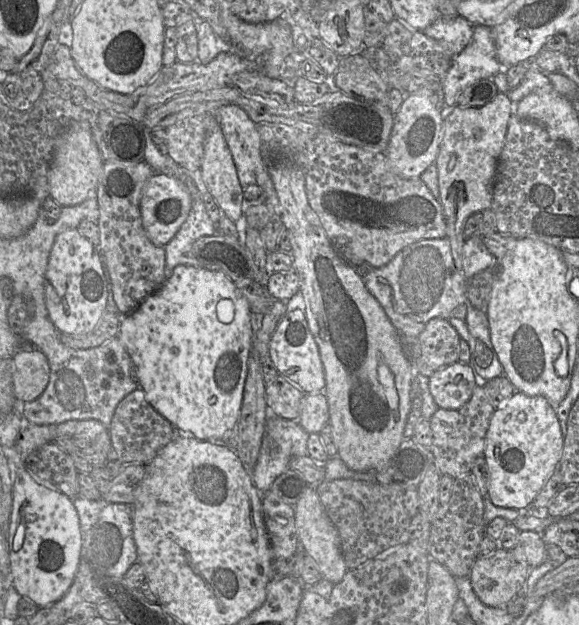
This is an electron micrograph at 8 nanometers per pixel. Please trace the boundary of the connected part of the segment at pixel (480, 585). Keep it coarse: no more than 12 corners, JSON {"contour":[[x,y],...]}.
{"contour":[[511,551],[478,556],[468,577],[484,605],[524,592],[531,569]]}

